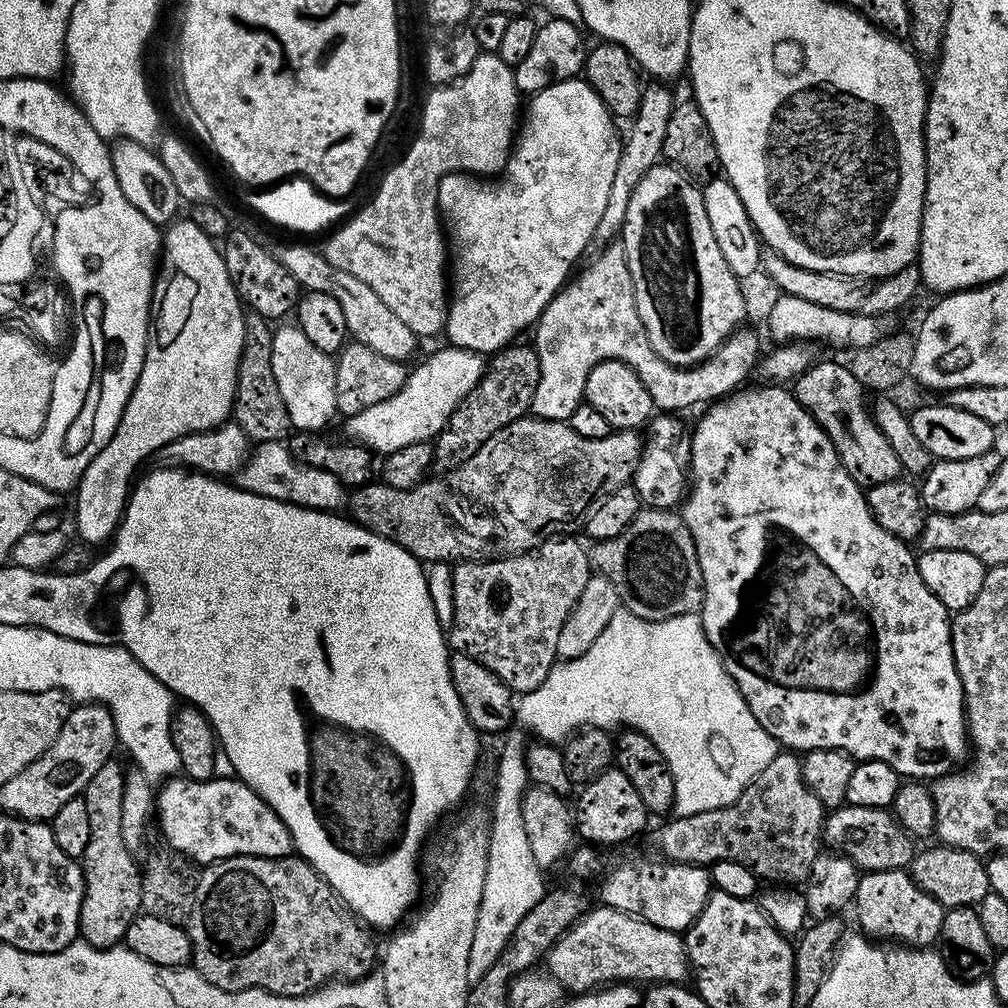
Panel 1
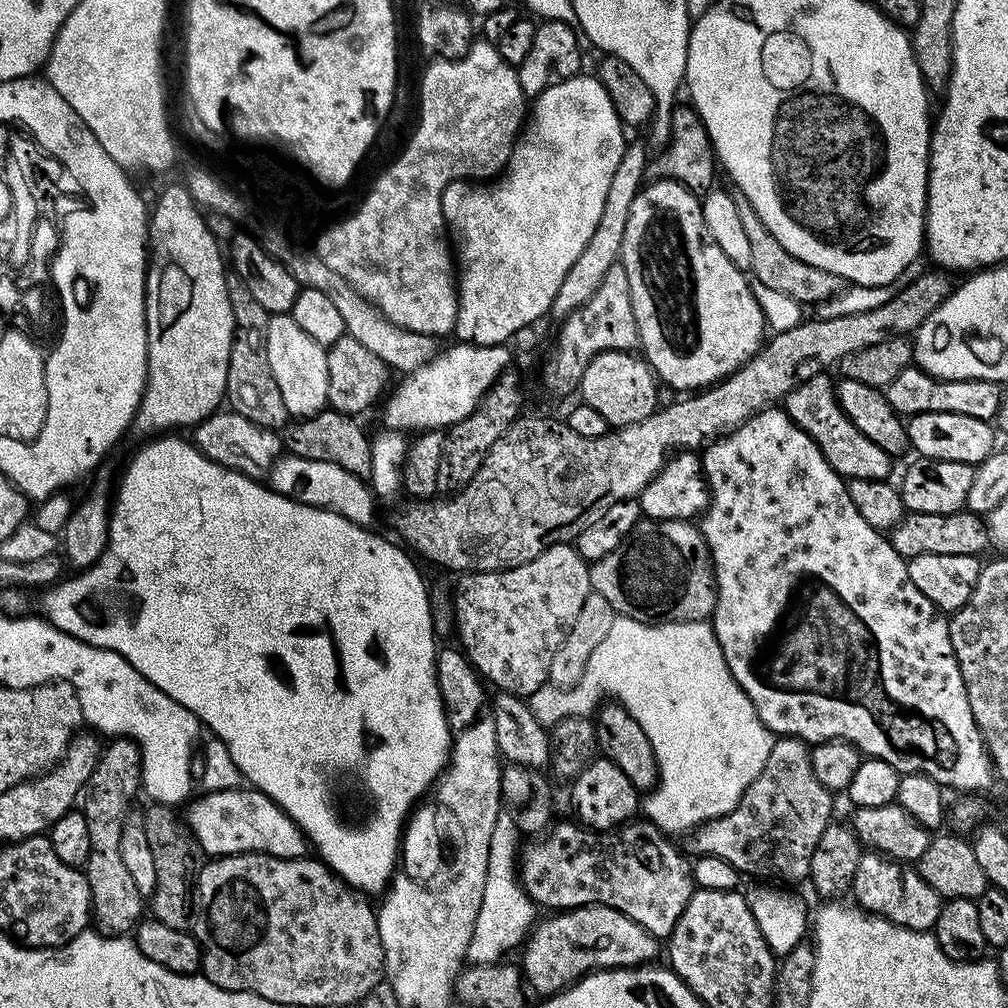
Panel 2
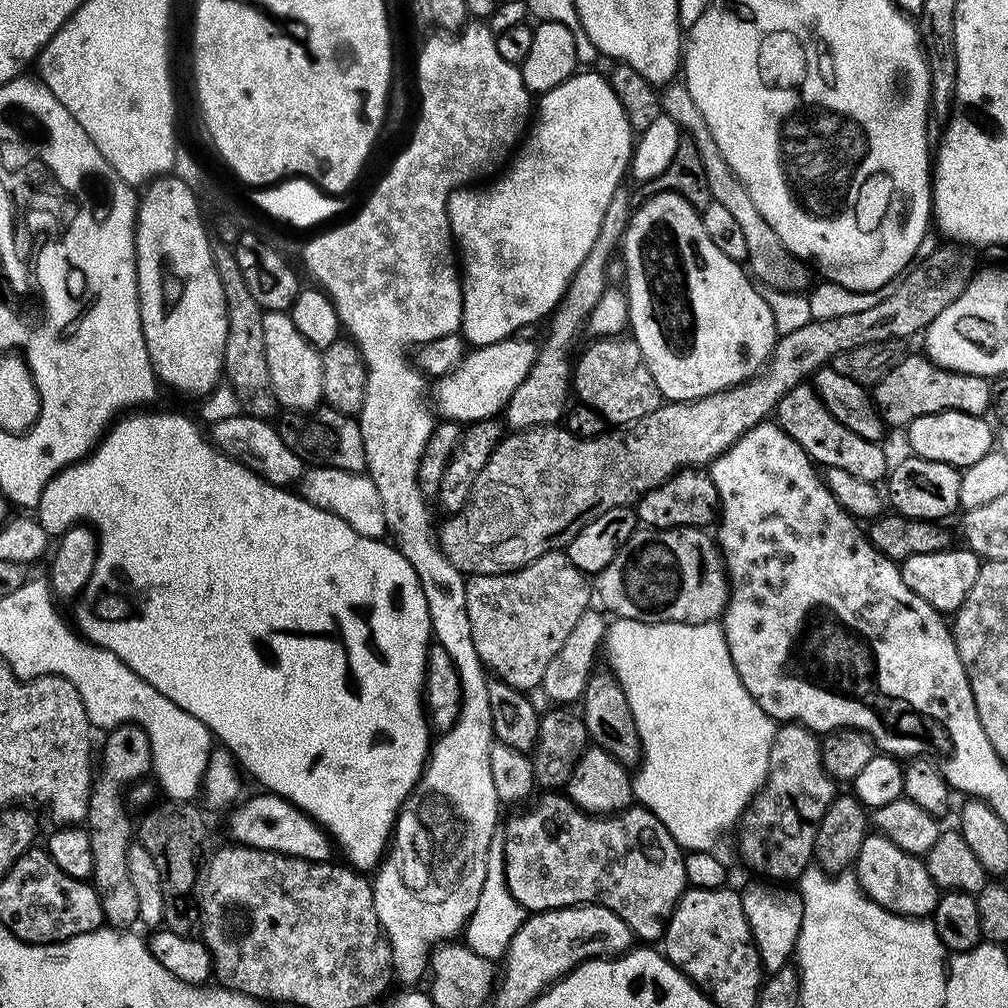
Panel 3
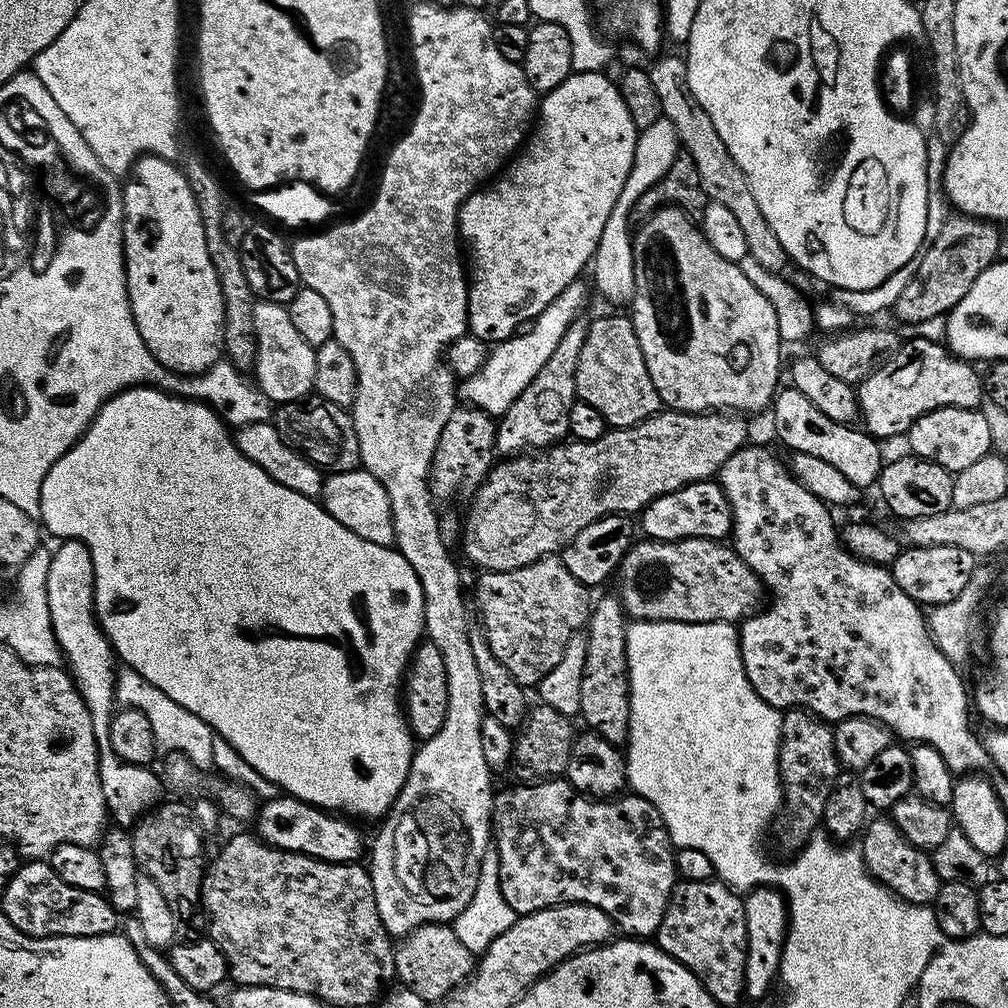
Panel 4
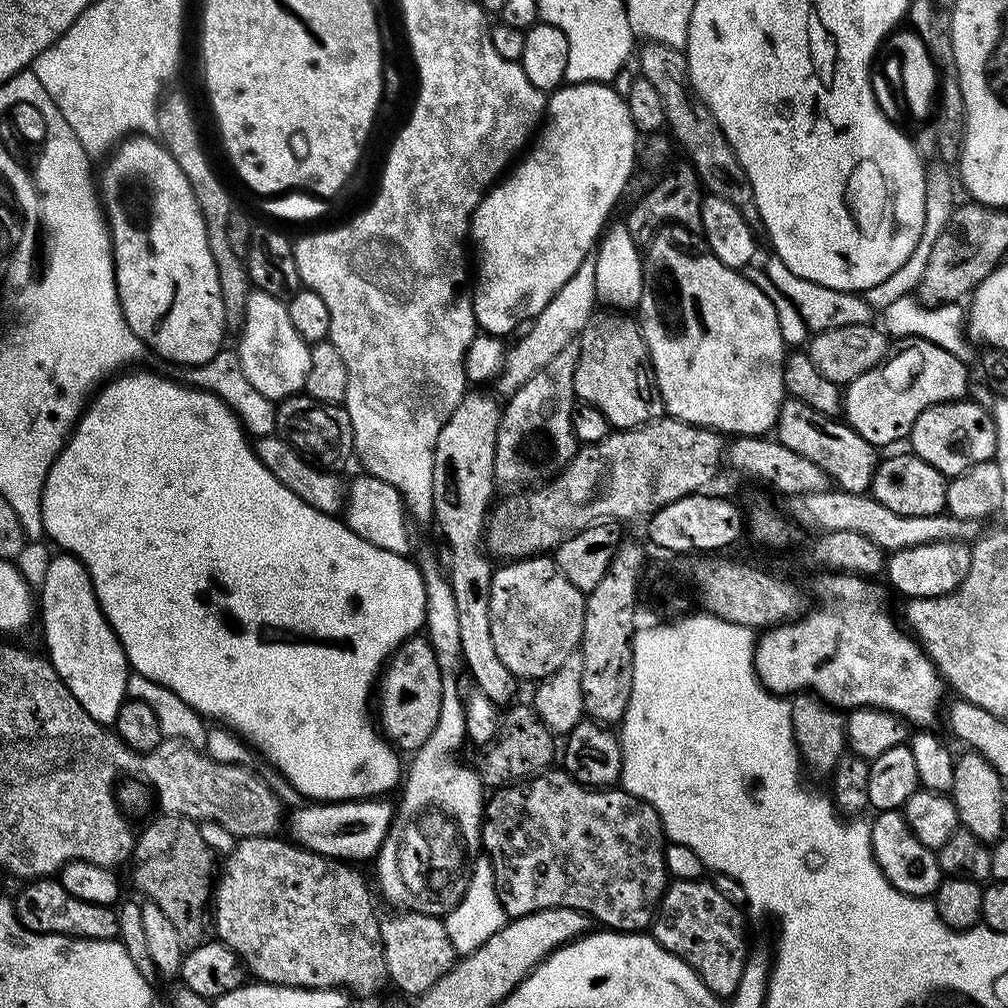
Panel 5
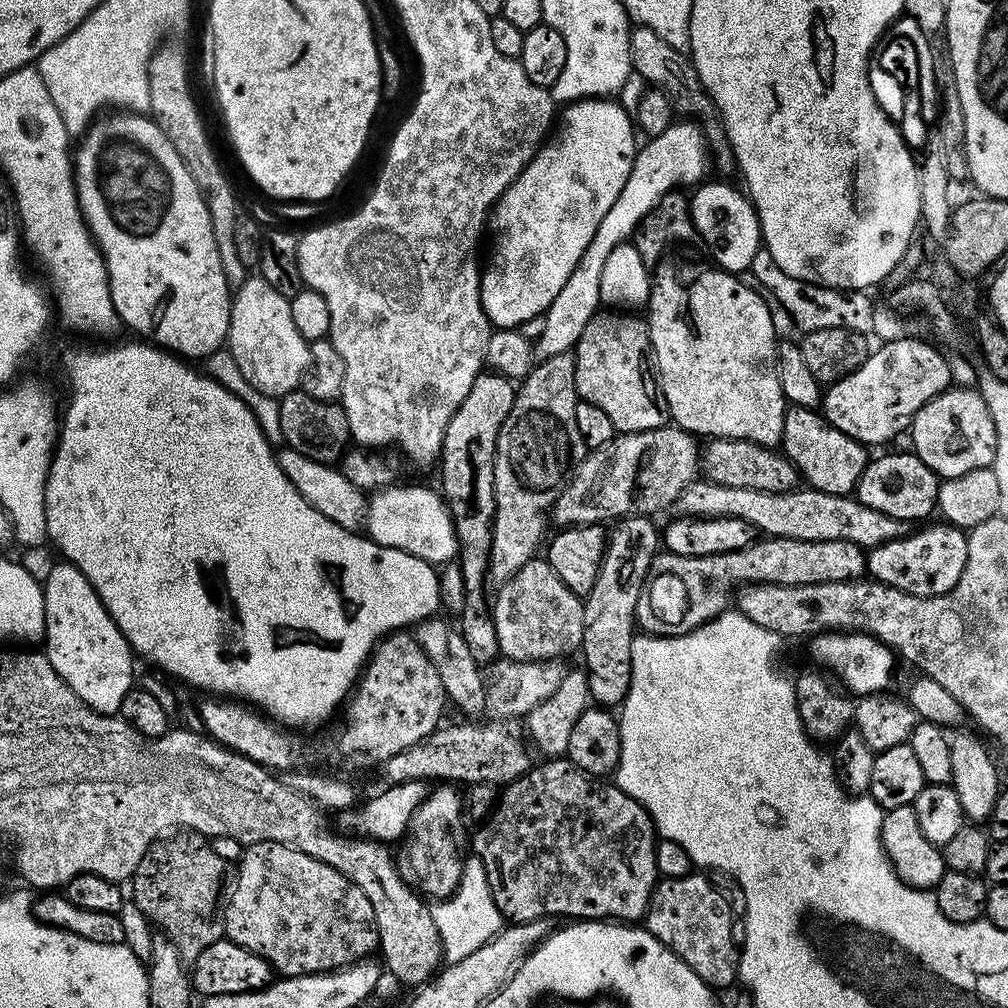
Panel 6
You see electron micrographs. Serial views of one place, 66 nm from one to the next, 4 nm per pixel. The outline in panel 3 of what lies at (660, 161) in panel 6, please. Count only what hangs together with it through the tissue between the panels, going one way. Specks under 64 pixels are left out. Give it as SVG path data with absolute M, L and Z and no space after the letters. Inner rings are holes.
M511 338L473 347L453 372L435 381L435 411L445 421L455 422L461 426L499 417L507 409L508 400L514 394L514 390L522 386L522 378L530 374L530 366L534 366L536 349L535 343Z

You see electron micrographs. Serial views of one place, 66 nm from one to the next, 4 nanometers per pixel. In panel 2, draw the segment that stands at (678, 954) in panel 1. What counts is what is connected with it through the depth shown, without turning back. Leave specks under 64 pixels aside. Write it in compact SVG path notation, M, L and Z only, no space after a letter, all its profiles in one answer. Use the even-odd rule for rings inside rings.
M589 904L586 908L564 910L553 916L556 916L553 920L541 919L531 929L522 948L522 976L527 987L537 992L537 997L547 998L581 980L589 972L635 968L655 961L652 959L656 956L657 937L642 930L638 922L626 918L626 914L618 910Z

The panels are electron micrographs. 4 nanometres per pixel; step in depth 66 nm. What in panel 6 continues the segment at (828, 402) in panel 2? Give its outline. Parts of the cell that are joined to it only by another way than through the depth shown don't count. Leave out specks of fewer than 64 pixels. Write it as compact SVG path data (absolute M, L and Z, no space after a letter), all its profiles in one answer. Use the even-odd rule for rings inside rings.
M785 407L780 444L783 455L795 466L807 487L835 496L855 493L856 483L862 478L862 470L870 459L865 445L836 429L819 411L810 408Z

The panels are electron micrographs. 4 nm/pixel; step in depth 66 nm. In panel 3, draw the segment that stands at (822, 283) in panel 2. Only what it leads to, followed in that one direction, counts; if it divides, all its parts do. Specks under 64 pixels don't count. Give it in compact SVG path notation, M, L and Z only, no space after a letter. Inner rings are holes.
M683 82L663 85L660 92L662 112L676 122L686 133L687 139L696 145L702 158L702 170L706 170L706 182L710 185L712 203L723 206L737 220L746 241L746 268L757 281L765 283L774 290L807 293L813 287L814 279L808 273L809 265L797 258L778 238L774 226L762 218L758 206L754 206L754 198L750 198L750 190L730 170L730 162L722 158L722 150L718 150L718 142L714 142L714 134L710 134L710 126L706 126L706 118L702 118L702 110L698 110L698 102L690 98L688 85Z

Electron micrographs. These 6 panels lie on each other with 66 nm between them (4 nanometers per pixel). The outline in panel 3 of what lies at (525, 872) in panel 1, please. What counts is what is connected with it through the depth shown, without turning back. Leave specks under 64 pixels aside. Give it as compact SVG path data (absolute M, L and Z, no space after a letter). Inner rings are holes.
M496 831L494 838L490 838L490 850L486 858L486 882L482 882L482 895L478 897L478 906L474 906L474 914L468 919L462 933L463 943L467 944L474 954L496 962L504 955L510 946L514 934L524 925L526 913L523 906L516 901L514 894L506 886L504 873L504 834Z

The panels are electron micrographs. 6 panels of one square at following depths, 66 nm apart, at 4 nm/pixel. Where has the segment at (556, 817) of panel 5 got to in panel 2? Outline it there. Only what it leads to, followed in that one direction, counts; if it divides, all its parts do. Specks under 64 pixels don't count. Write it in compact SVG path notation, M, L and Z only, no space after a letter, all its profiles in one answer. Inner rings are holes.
M629 822L610 832L597 832L579 823L571 823L553 823L542 838L533 839L536 840L533 844L523 845L518 871L520 882L532 903L541 909L556 908L552 910L571 910L586 908L589 904L601 904L626 914L626 918L638 922L638 926L642 926L642 930L650 935L667 938L674 930L678 918L682 918L682 910L686 910L686 904L690 902L694 891L689 857L683 851L680 853L668 841L671 839L666 838L665 833L651 822Z

